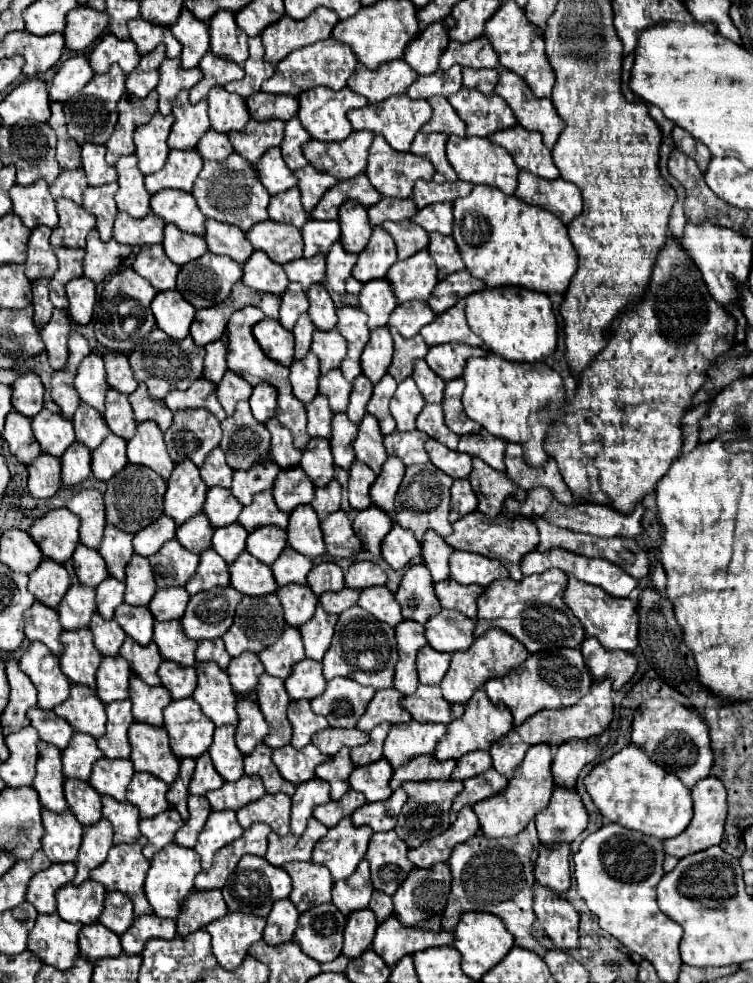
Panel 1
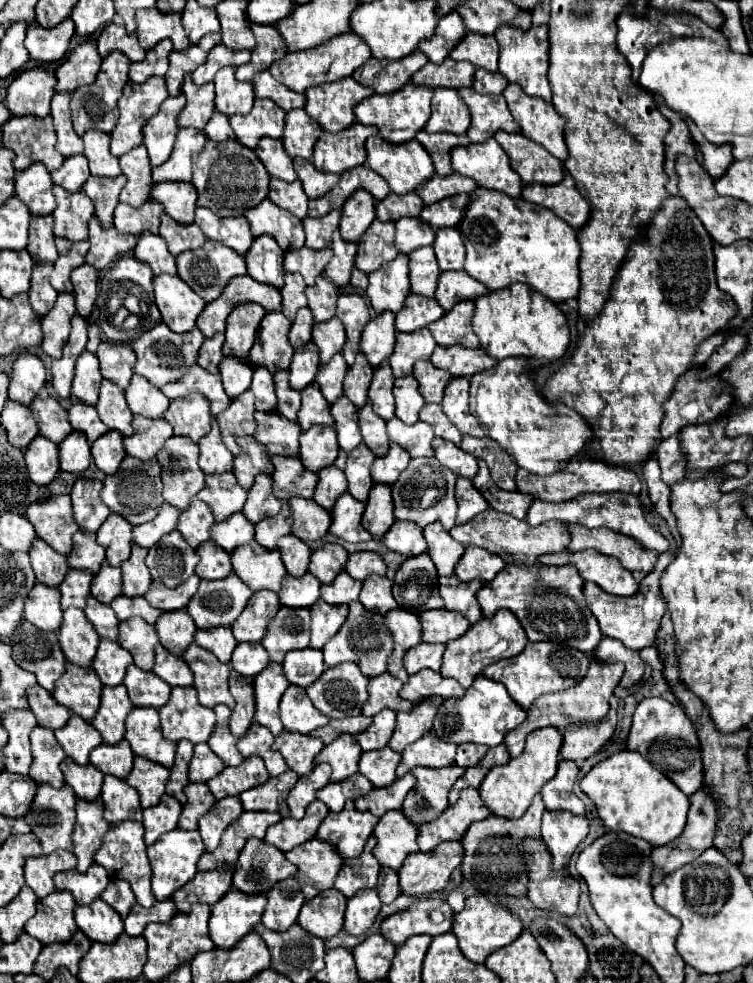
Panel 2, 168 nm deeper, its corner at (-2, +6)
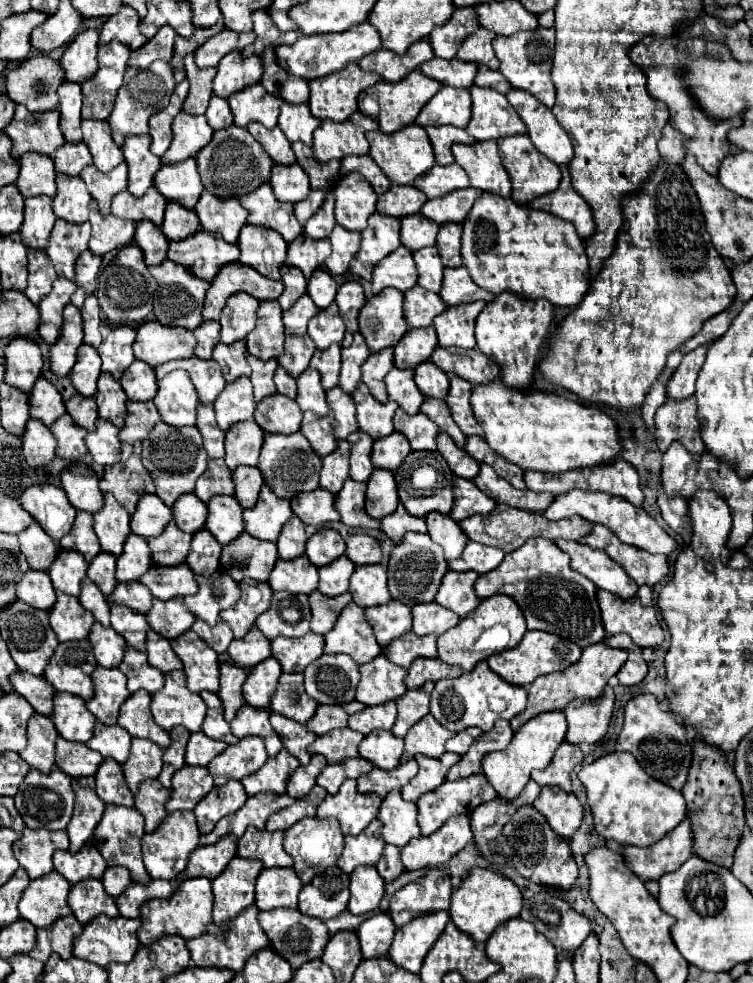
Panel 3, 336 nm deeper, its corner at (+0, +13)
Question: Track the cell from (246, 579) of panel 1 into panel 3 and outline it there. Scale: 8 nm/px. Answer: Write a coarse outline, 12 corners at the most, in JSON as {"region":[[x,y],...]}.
{"region":[[249,533],[225,545],[221,565],[235,581],[267,581],[275,543]]}

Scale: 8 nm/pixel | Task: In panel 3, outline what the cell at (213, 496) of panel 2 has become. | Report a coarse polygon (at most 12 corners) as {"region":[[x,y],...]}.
{"region":[[211,459],[197,479],[203,503],[235,493],[233,473],[223,459]]}

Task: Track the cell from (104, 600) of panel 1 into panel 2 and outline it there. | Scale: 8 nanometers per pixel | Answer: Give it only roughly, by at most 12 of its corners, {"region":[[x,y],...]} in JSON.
{"region":[[105,560],[93,576],[91,594],[109,604],[121,594],[121,568]]}

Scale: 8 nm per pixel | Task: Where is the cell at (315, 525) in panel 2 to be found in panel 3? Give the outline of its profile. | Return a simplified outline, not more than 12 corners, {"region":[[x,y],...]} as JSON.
{"region":[[299,493],[291,509],[305,525],[339,521],[333,493]]}

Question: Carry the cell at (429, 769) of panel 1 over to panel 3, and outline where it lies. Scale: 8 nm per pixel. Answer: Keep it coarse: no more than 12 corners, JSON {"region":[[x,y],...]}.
{"region":[[425,715],[405,735],[401,763],[441,757],[453,733]]}

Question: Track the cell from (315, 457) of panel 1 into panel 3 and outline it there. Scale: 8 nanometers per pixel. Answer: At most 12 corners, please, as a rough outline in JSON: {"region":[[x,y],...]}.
{"region":[[305,411],[301,433],[319,457],[337,449],[333,413]]}

